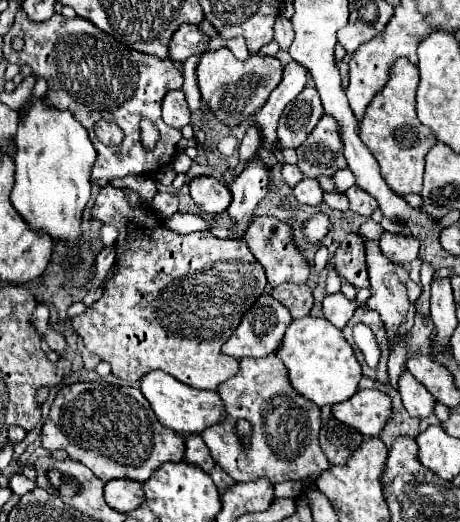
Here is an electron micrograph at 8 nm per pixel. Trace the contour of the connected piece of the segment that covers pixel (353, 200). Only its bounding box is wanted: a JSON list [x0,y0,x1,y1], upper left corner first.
[344,187,378,217]

